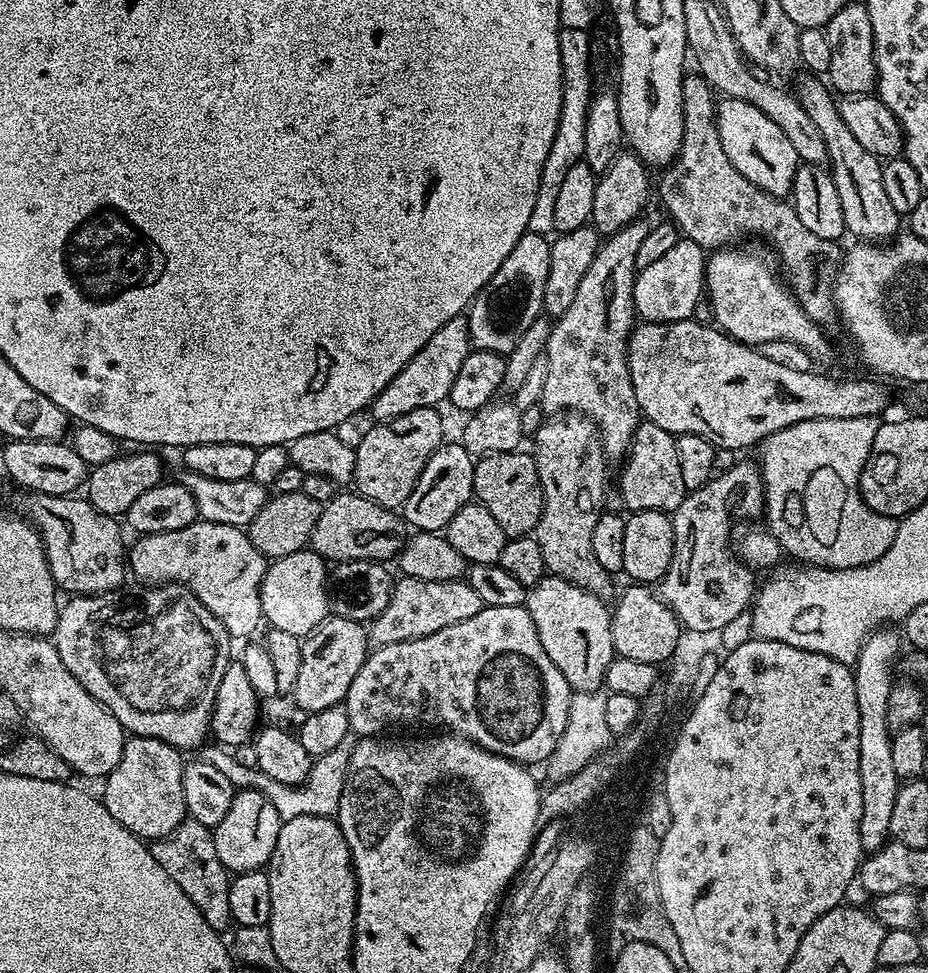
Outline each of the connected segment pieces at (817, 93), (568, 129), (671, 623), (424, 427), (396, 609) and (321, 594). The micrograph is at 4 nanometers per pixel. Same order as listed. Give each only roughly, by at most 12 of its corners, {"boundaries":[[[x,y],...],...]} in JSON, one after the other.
{"boundaries":[[[800,73],[794,95],[818,126],[847,235],[891,241],[902,216],[881,157],[842,122],[833,89]],[[564,28],[563,104],[529,232],[549,235],[559,187],[581,161],[592,88],[589,31]],[[635,582],[616,600],[616,656],[668,662],[682,631],[674,610]],[[436,408],[373,423],[354,488],[383,508],[410,498],[445,443]],[[401,575],[370,624],[373,645],[474,618],[486,605],[461,578]],[[311,550],[271,561],[263,619],[301,638],[330,615],[330,572]]]}

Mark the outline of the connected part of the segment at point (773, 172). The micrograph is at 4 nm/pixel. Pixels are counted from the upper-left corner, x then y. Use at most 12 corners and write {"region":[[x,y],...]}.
{"region":[[721,99],[718,138],[758,190],[791,193],[801,158],[758,106]]}

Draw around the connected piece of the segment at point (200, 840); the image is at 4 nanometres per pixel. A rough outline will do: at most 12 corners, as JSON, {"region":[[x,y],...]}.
{"region":[[186,818],[155,841],[158,866],[223,933],[230,874],[212,829]]}

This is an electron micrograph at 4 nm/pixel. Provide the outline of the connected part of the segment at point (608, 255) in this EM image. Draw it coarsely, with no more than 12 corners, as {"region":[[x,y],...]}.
{"region":[[633,220],[601,243],[542,357],[545,413],[575,410],[608,458],[642,413],[628,369]]}

